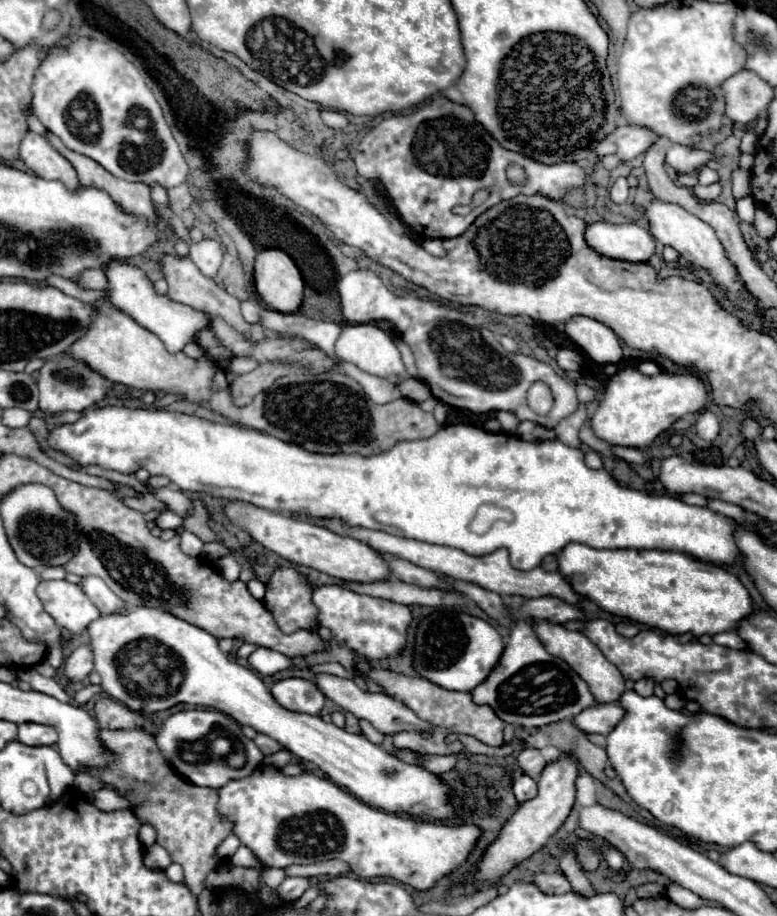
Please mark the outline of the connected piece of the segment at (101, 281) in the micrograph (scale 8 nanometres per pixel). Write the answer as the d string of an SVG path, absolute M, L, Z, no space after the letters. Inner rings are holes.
M87 269L77 279L77 285L81 289L105 289L105 277L101 269Z

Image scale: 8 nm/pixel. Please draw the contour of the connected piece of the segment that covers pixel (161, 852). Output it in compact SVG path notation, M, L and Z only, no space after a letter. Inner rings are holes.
M157 843L153 847L149 847L149 849L145 849L145 859L143 861L145 861L145 865L149 869L167 869L171 865L169 853Z

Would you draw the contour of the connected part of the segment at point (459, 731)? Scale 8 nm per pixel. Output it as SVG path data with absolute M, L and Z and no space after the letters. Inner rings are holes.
M359 659L355 669L365 679L371 679L373 683L377 683L385 695L401 701L405 707L409 707L413 713L417 713L417 717L421 717L423 721L429 721L433 725L433 739L435 739L435 735L473 735L475 739L479 739L485 745L493 745L493 747L503 745L505 723L493 713L491 707L475 705L471 701L469 693L447 691L447 689L441 689L439 685L433 685L427 679L407 677L407 675L393 673L387 669L373 669L369 665L369 661L365 661L365 659Z

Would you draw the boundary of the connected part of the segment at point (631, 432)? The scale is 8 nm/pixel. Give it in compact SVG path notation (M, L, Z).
M627 367L609 381L593 417L589 419L589 427L599 439L607 441L609 445L647 447L663 429L673 425L683 415L703 411L705 403L707 391L697 375L661 373L657 377L647 377L637 369Z

